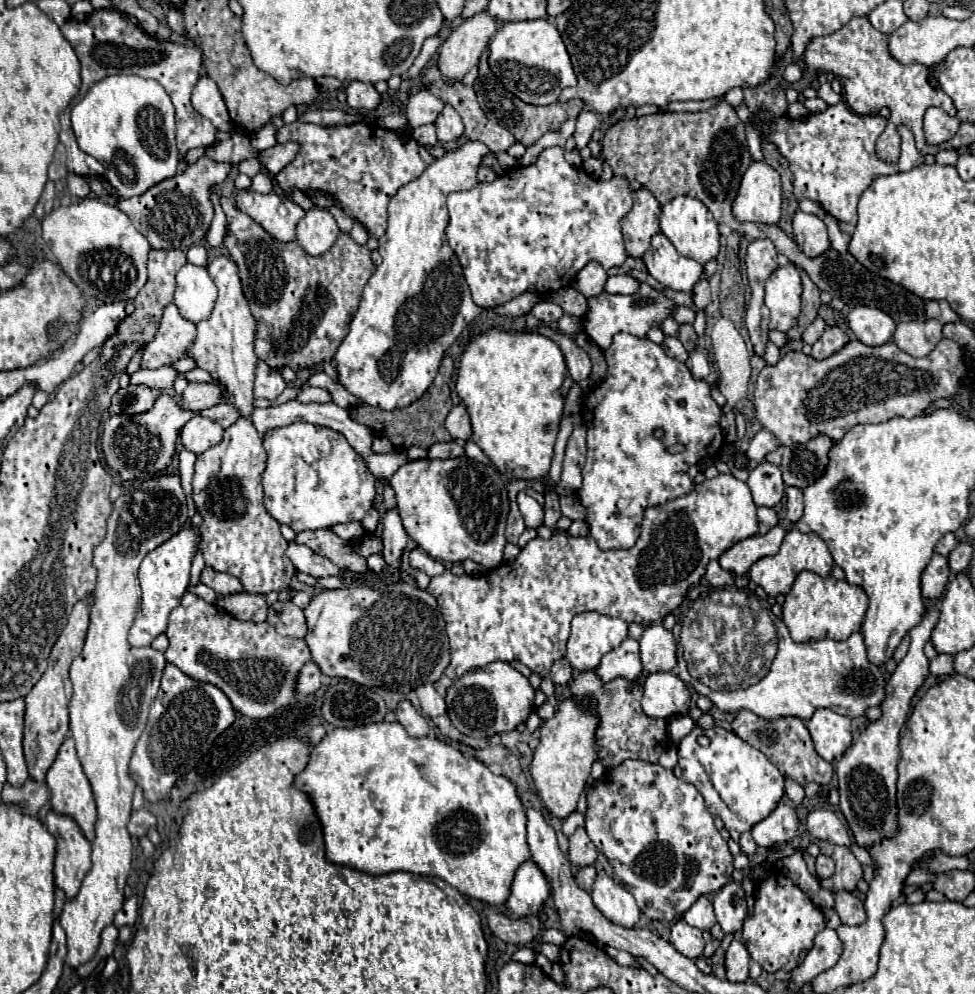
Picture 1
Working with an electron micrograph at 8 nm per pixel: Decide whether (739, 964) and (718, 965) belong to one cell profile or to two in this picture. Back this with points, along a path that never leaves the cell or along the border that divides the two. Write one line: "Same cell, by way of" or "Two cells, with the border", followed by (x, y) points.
Two cells, with the border (726, 978), (725, 955), (727, 949), (729, 948), (729, 945), (731, 944), (731, 941), (733, 941), (733, 939), (736, 936)

